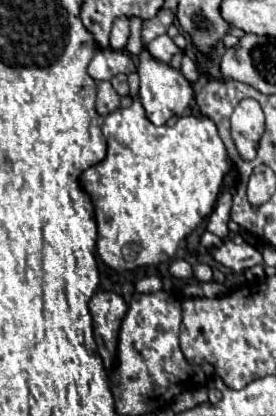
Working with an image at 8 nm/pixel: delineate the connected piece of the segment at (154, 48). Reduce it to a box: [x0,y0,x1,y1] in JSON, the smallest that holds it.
[147,35,179,63]

